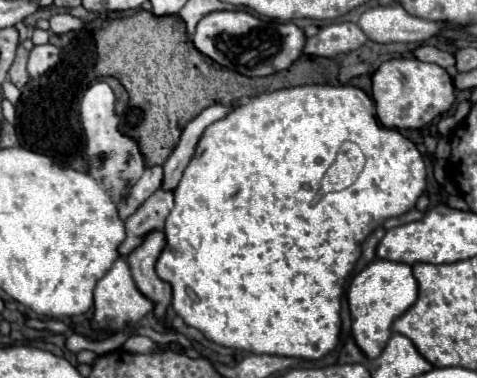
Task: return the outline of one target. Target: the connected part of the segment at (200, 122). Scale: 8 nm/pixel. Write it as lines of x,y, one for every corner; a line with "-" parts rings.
212,105
212,107
204,109
194,121
190,121
186,125
186,129
182,131
182,137
180,137
176,149
172,151
172,155
162,165
162,169
164,169
162,189
164,191
174,191
176,189
176,185
178,185
178,181
182,177
182,171
186,169
186,165
190,163
190,159
194,155
194,149
196,149
196,143
198,143
202,131
210,123
222,119
226,113
228,113
228,109
224,105

